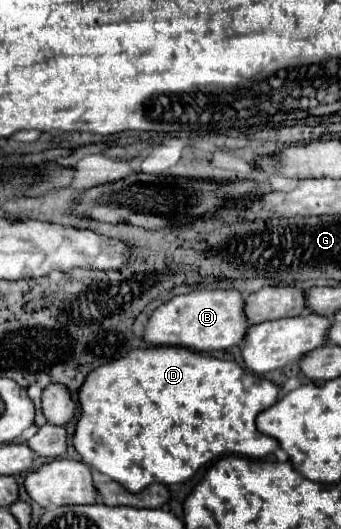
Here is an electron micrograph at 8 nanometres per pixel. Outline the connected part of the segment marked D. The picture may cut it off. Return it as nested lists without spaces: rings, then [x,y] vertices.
[[[158,346],[158,348],[138,348],[138,350],[130,350],[126,356],[104,364],[102,368],[96,368],[94,372],[90,372],[90,376],[84,380],[78,398],[80,398],[80,406],[82,406],[82,414],[78,418],[76,424],[76,434],[74,434],[74,446],[80,452],[82,460],[86,464],[90,464],[92,468],[96,468],[98,472],[110,476],[112,480],[116,480],[118,484],[122,484],[126,490],[130,492],[142,492],[146,486],[160,482],[160,484],[180,484],[186,482],[194,476],[194,472],[198,468],[202,468],[204,464],[218,460],[226,454],[238,454],[238,456],[250,456],[250,458],[264,458],[268,454],[272,454],[278,448],[278,442],[270,436],[264,436],[262,432],[258,432],[256,428],[256,416],[274,406],[278,402],[278,394],[280,394],[280,386],[274,384],[272,380],[266,380],[242,366],[238,366],[236,362],[228,362],[228,360],[218,360],[212,356],[204,356],[198,352],[192,352],[188,348],[176,348],[176,346]]]

